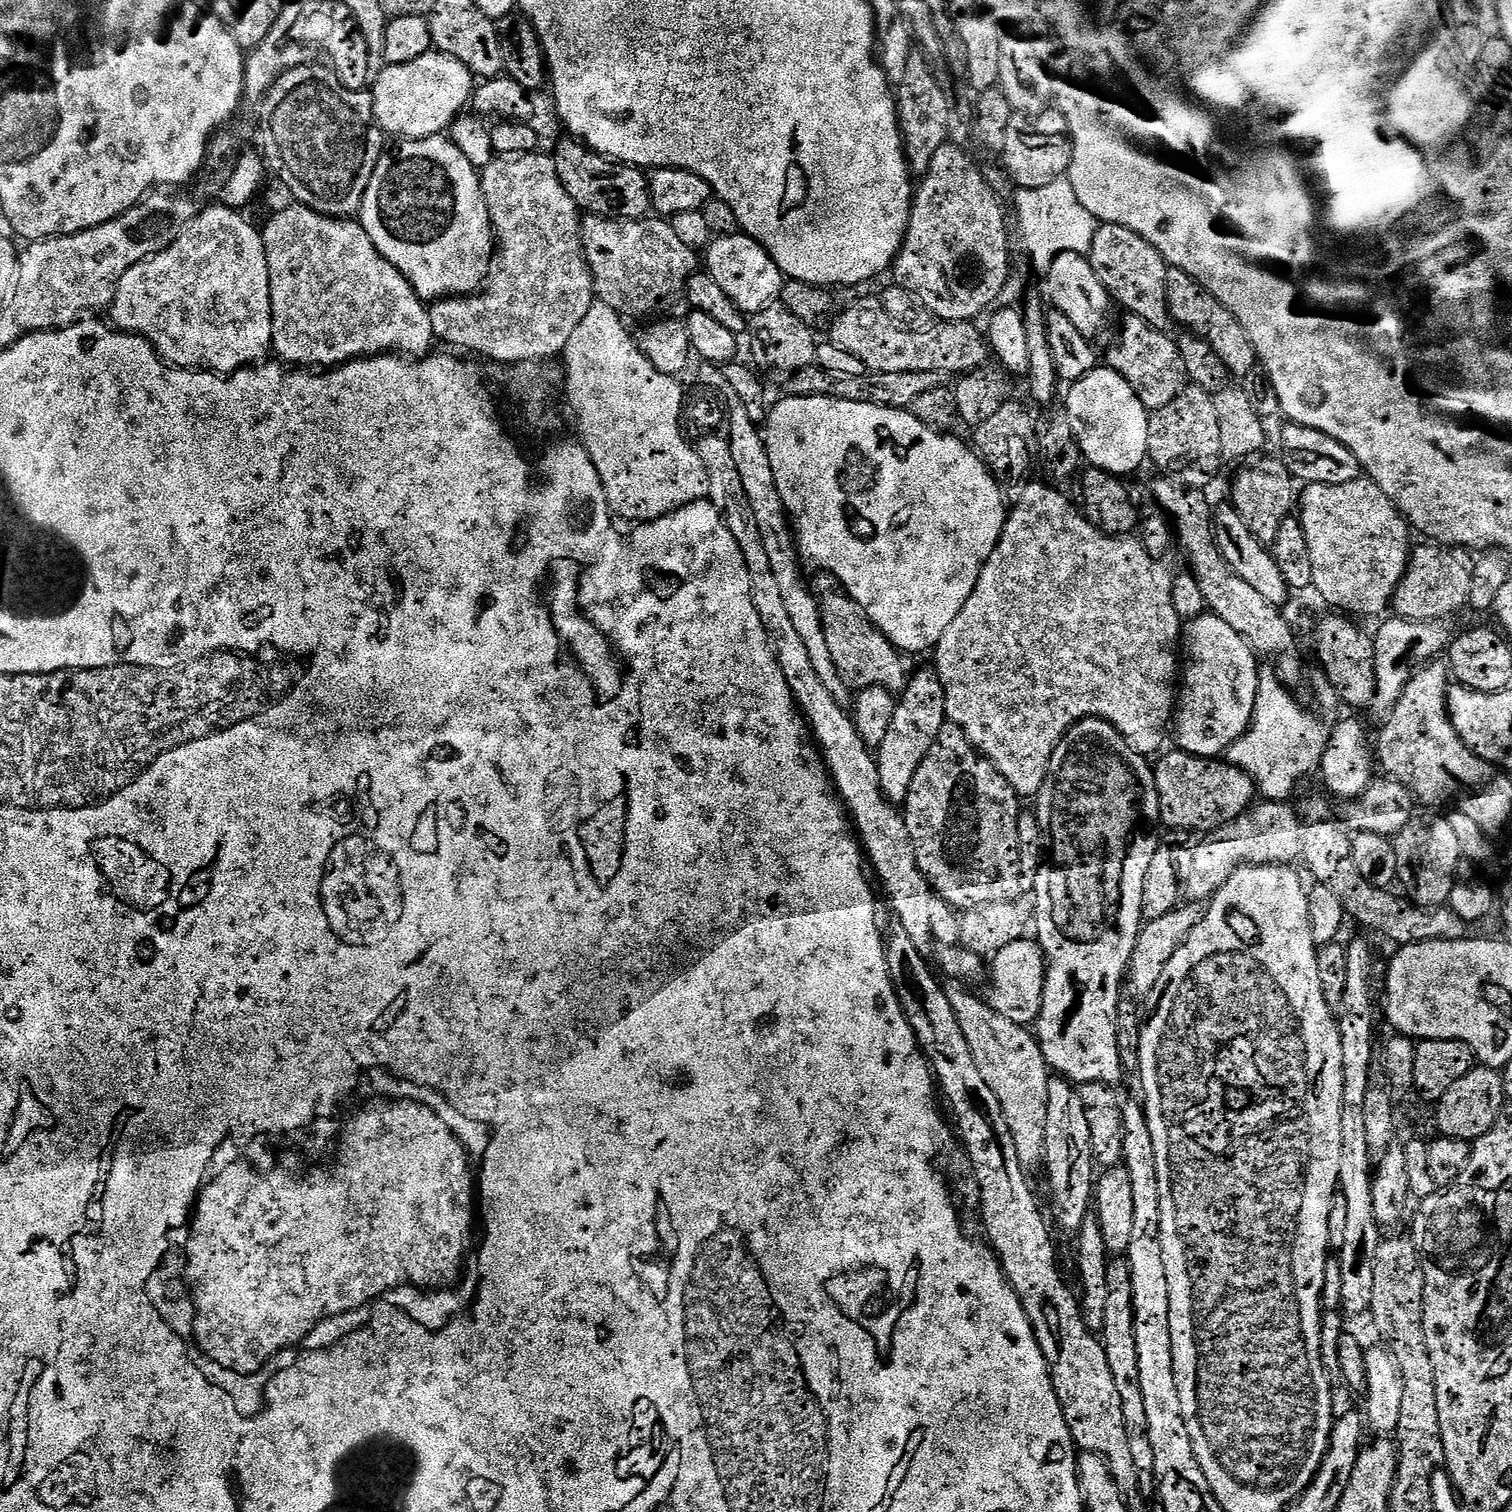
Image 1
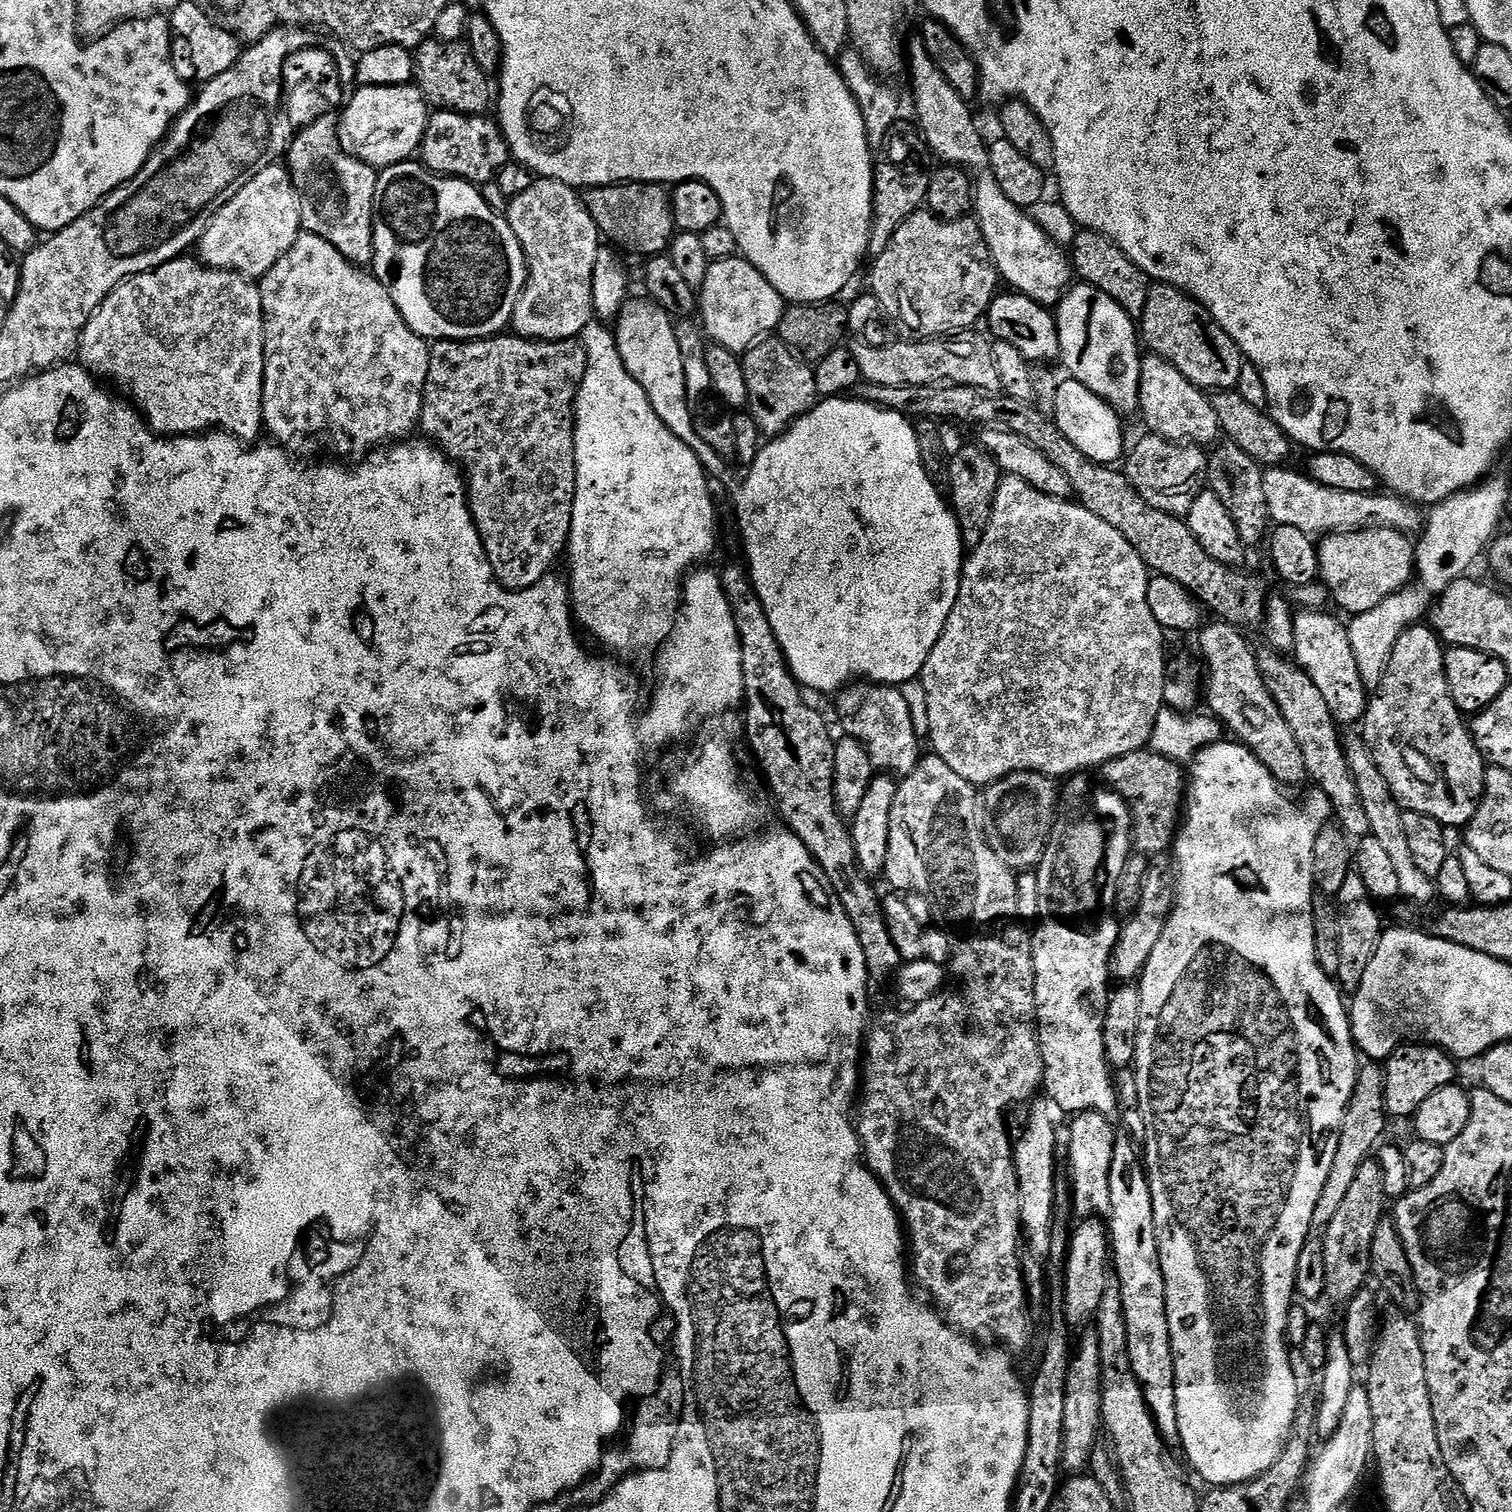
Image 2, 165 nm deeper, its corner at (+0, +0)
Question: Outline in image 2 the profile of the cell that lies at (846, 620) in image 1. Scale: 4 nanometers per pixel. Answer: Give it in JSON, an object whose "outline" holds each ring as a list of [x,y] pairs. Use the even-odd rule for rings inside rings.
{"outline":[[[848,686],[838,695],[838,714],[843,720],[843,732],[857,740],[867,750],[873,771],[887,772],[898,778],[909,776],[922,756],[907,696],[896,686]]]}

